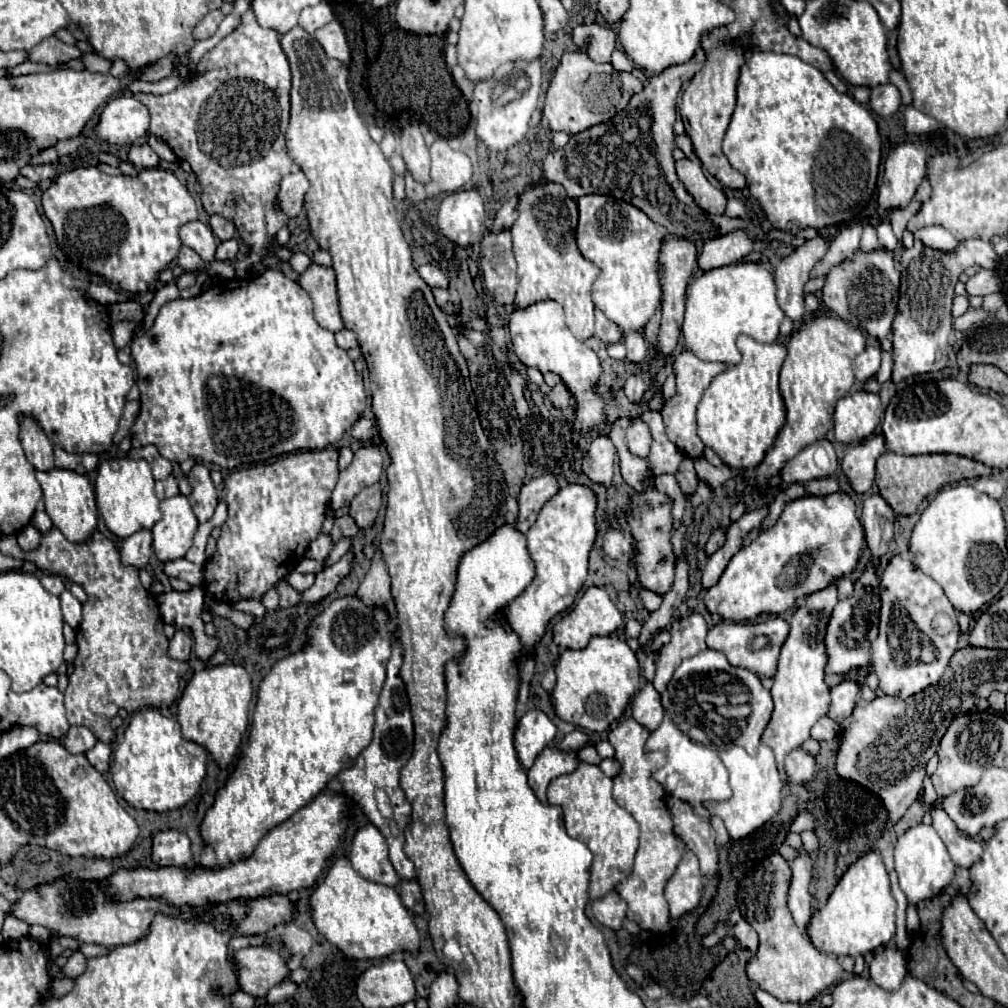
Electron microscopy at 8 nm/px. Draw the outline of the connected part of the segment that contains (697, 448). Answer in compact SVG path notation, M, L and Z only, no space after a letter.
M683 351L677 355L675 359L675 365L673 365L673 371L675 371L675 377L677 377L677 393L675 397L667 399L665 403L665 409L661 411L663 415L663 423L665 423L665 433L669 437L671 443L677 445L679 451L687 453L687 457L691 459L699 459L703 455L703 441L699 439L697 435L697 423L695 423L695 409L697 409L697 403L699 399L703 397L707 385L711 385L711 381L723 373L727 367L723 363L709 363L709 361L701 361L695 353L691 351Z

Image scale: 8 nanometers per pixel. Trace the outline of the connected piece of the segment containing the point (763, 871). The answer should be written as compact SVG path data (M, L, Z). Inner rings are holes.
M773 853L761 863L759 869L755 869L751 877L743 881L743 885L739 883L739 899L745 905L745 919L759 933L759 949L755 959L747 965L747 975L749 981L779 1001L805 1005L827 991L831 985L837 985L843 977L843 969L833 955L817 951L797 929L787 907L789 881L791 869L787 861L779 853Z

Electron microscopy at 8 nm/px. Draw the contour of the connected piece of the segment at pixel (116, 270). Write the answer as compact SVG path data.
M75 167L57 177L57 181L43 193L43 209L55 227L59 247L91 273L103 275L111 283L119 283L123 289L139 293L159 277L159 271L167 269L177 259L181 249L179 229L187 221L197 219L197 205L185 185L177 181L171 171L143 169L137 177L111 177L97 167Z

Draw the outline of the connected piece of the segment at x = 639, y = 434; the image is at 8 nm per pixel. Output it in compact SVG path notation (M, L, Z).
M631 415L631 425L627 427L627 447L633 455L647 457L651 445L651 433L647 423L641 419L641 415Z

